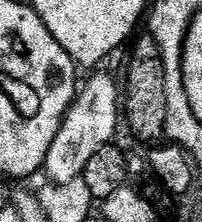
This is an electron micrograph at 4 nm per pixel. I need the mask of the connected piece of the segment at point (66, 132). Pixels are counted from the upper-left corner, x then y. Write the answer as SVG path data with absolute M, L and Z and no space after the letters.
M92 75L85 83L83 80L82 86L76 92L76 99L68 110L68 116L62 121L45 159L44 171L52 179L51 182L62 185L81 178L90 157L94 157L98 149L109 146L110 139L104 135L114 134L119 123L121 126L122 91L117 80L115 83L108 75Z

